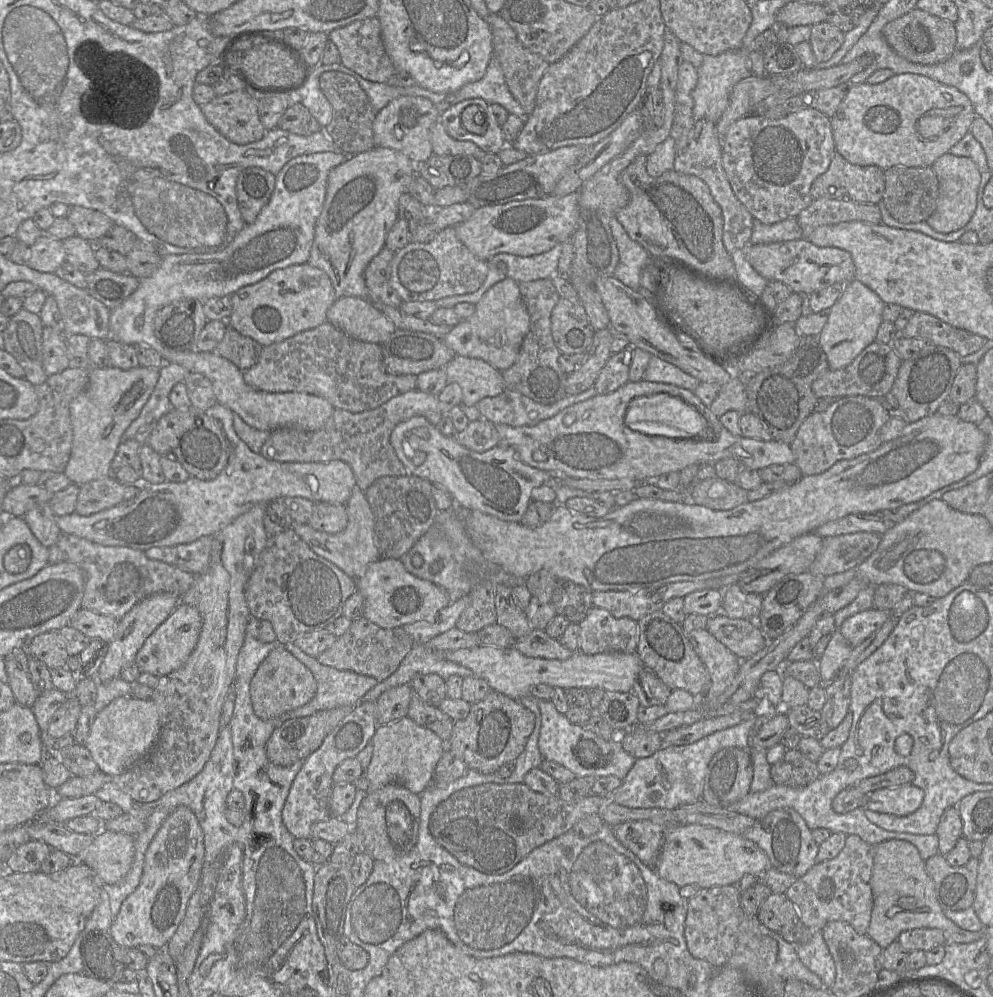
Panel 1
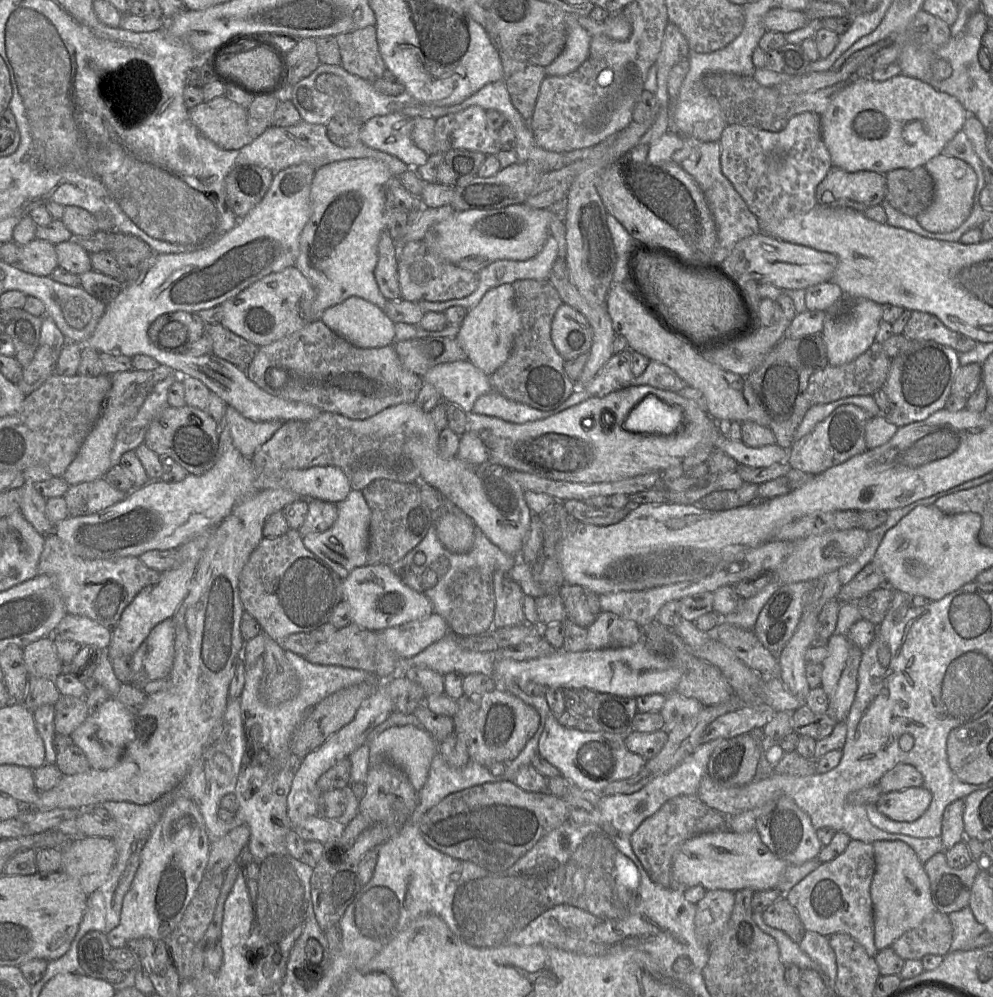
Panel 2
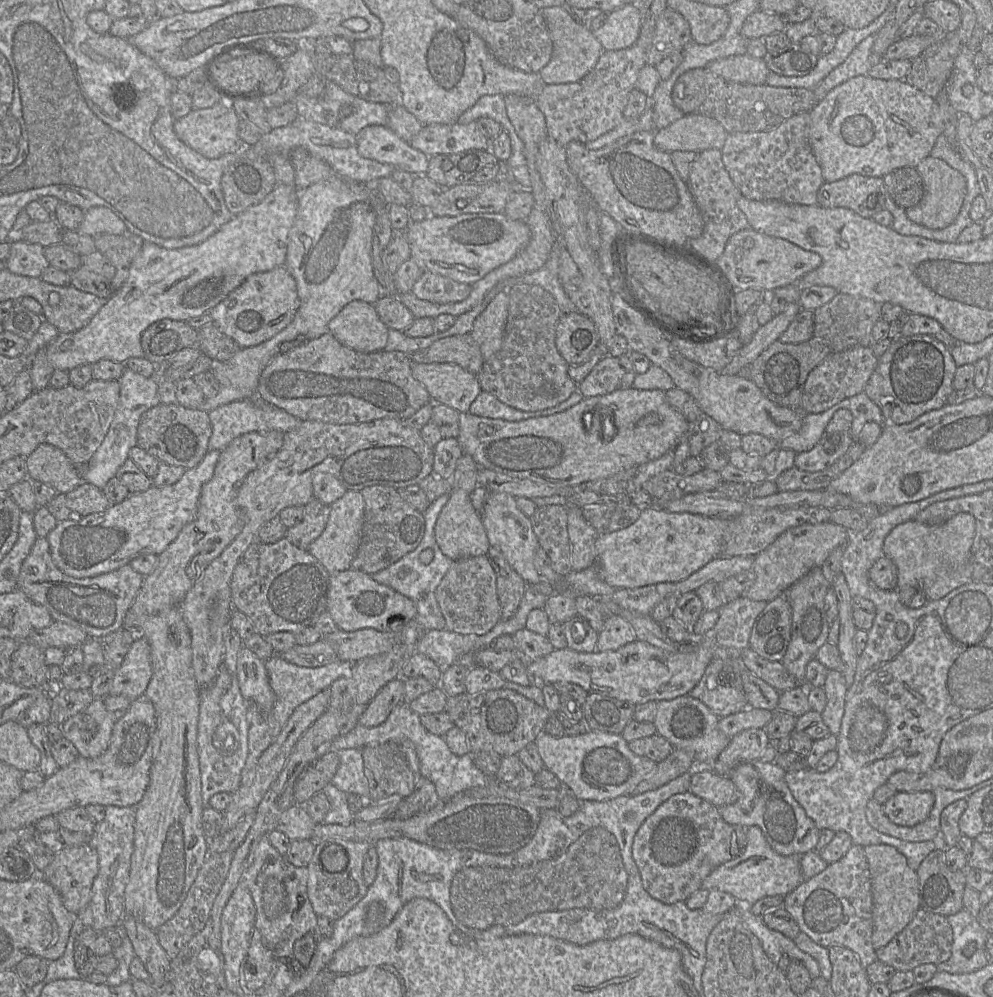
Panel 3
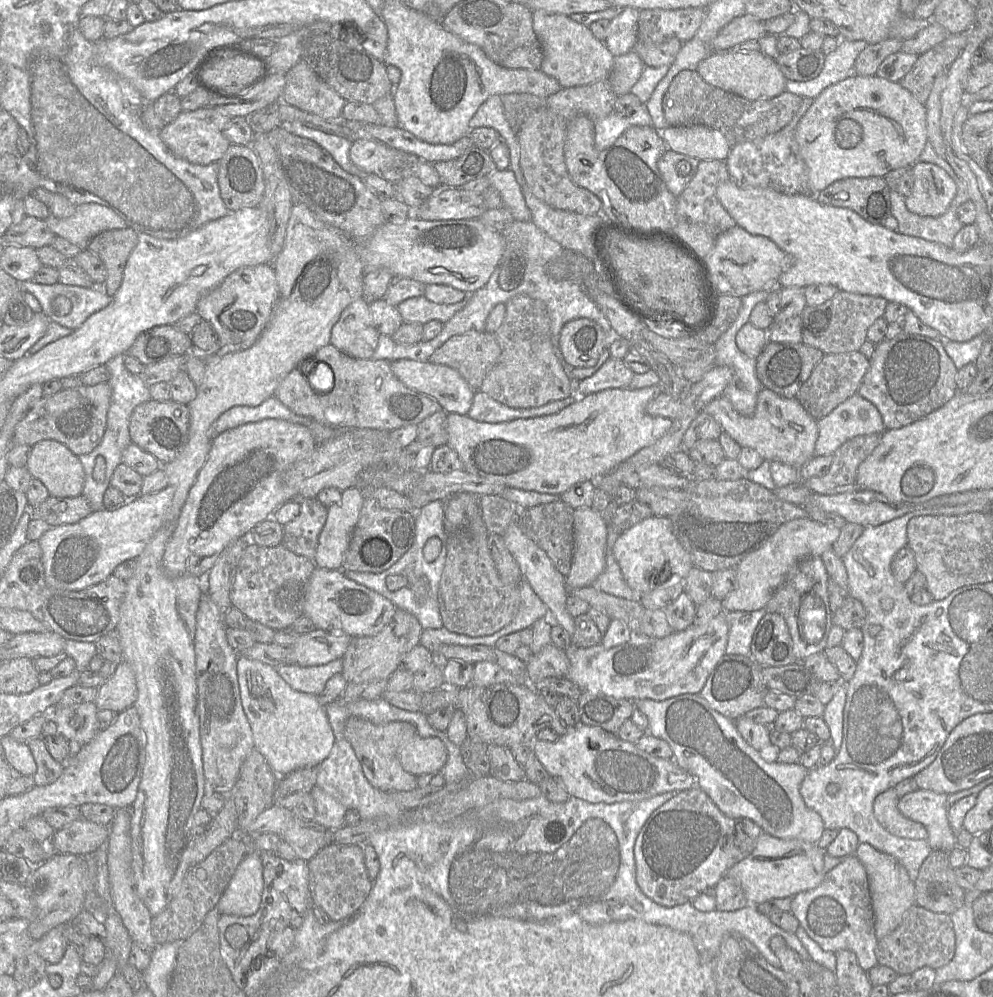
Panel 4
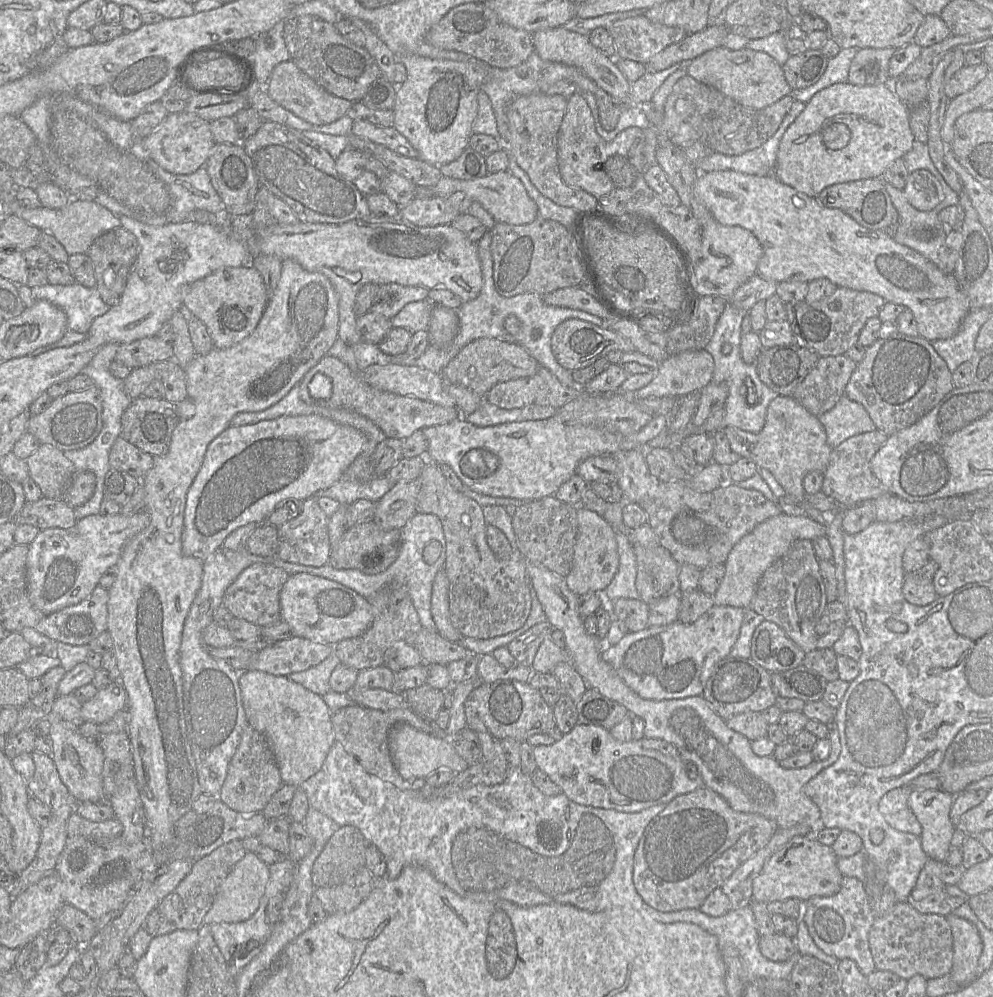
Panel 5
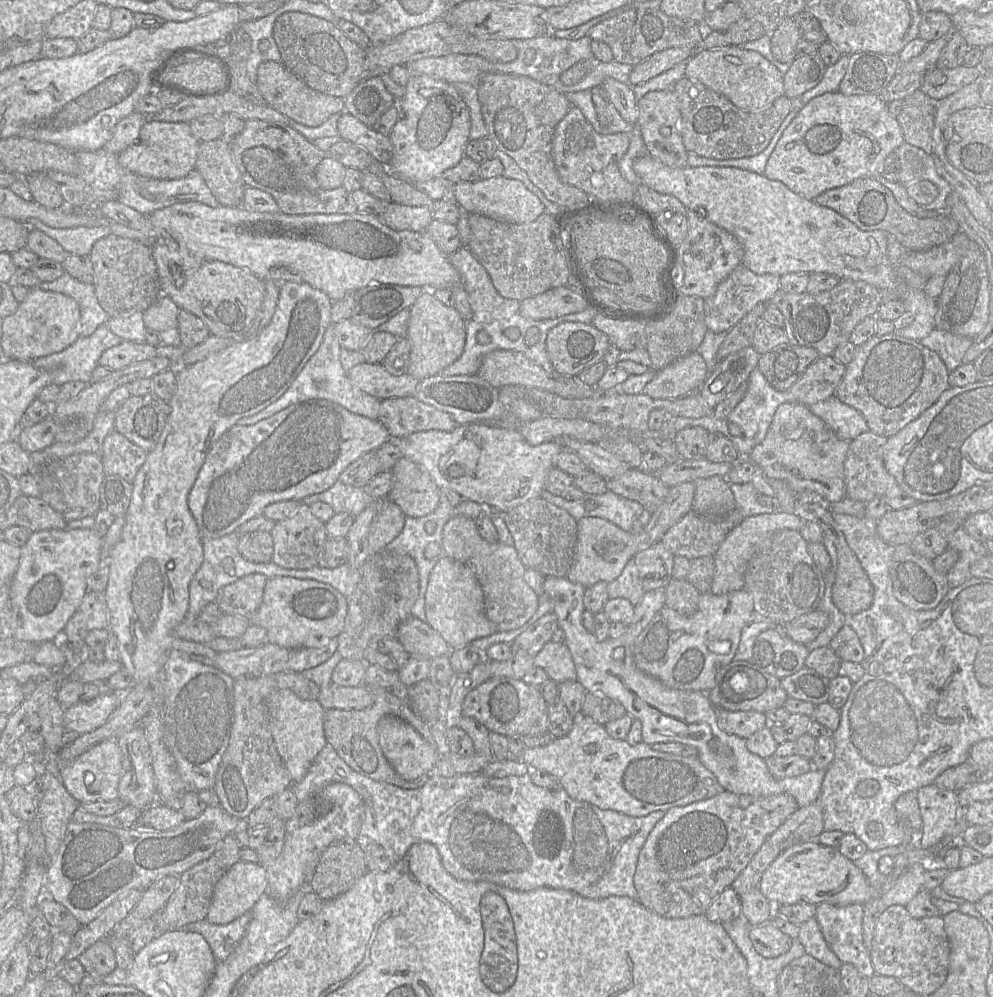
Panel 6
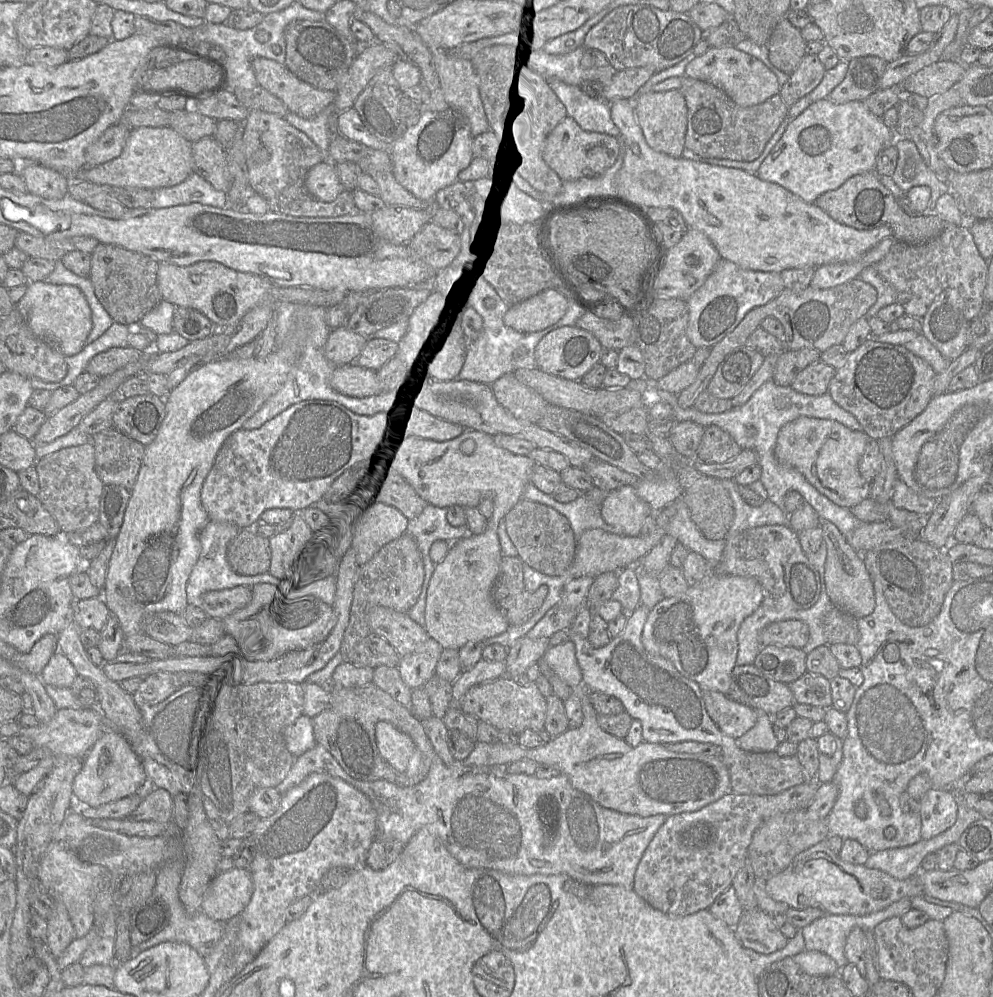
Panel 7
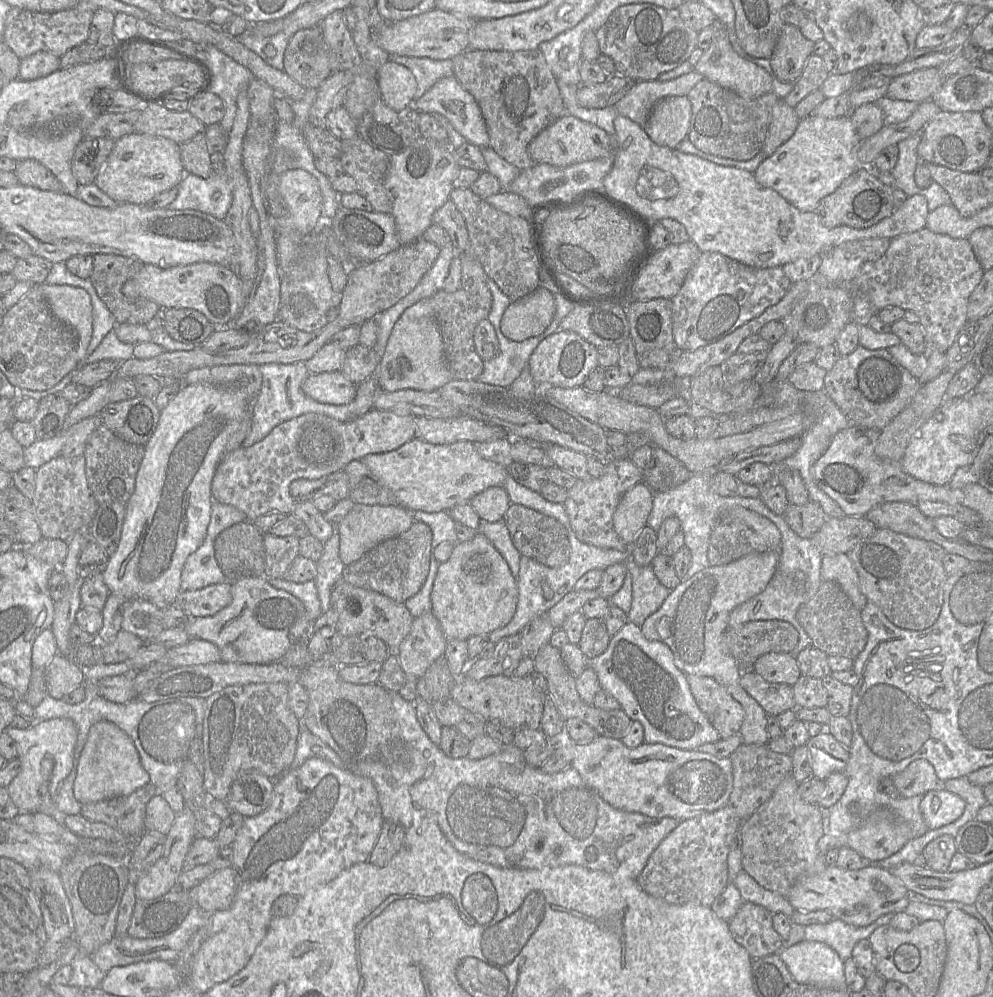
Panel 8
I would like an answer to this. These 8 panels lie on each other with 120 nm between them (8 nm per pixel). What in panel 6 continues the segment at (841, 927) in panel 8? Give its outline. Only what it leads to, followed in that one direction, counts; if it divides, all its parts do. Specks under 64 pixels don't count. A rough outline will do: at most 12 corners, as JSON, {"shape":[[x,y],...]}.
{"shape":[[815,917],[800,925],[805,953],[832,968],[842,963]]}

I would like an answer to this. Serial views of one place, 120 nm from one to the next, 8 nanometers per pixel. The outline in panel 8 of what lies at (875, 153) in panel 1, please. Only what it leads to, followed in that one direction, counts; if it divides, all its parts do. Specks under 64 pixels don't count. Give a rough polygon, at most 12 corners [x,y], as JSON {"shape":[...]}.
{"shape":[[849,115],[800,119],[753,173],[816,212],[859,167]]}

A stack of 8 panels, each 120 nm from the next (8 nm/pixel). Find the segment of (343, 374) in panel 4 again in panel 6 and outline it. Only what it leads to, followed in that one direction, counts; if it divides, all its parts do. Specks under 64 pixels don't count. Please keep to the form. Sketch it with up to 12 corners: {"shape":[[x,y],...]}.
{"shape":[[414,396],[382,399],[390,438],[450,432],[450,414]]}

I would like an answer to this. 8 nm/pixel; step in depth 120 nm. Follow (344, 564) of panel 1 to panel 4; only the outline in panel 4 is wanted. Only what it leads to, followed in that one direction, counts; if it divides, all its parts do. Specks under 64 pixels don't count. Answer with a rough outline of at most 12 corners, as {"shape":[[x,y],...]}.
{"shape":[[342,491],[319,535],[316,567],[342,570],[363,497]]}

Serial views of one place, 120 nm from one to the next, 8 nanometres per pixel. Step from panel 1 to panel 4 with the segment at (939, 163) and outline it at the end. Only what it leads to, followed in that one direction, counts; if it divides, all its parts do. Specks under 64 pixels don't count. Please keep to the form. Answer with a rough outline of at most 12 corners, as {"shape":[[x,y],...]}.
{"shape":[[916,162],[907,209],[938,217],[957,194],[956,182],[933,163]]}

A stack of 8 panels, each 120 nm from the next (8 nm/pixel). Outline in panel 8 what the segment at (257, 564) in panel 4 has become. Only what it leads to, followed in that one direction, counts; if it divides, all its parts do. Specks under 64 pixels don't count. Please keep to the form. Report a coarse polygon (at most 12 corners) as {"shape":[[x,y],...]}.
{"shape":[[232,583],[182,591],[173,604],[189,618],[232,601]]}

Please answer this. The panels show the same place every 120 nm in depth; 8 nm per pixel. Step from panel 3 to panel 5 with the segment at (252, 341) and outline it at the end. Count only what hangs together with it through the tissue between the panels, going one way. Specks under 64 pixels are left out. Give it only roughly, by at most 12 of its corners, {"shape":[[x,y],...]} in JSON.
{"shape":[[251,264],[223,267],[182,288],[183,309],[214,348],[257,327],[269,301]]}

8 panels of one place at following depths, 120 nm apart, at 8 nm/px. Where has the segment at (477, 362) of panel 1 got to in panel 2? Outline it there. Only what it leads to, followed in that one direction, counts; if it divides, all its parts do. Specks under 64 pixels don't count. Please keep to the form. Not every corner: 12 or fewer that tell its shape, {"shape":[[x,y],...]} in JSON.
{"shape":[[469,360],[439,364],[424,376],[442,401],[473,412],[491,392]]}

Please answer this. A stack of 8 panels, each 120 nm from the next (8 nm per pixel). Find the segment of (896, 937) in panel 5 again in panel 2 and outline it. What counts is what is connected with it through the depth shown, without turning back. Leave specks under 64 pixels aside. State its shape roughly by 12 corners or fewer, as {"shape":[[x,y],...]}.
{"shape":[[935,910],[892,945],[903,960],[945,956],[948,914]]}

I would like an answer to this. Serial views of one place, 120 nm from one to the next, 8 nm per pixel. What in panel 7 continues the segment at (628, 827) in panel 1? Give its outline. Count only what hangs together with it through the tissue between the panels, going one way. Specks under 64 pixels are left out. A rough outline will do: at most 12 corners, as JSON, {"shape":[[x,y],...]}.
{"shape":[[817,781],[730,792],[667,817],[633,890],[670,916],[708,909],[769,818]]}

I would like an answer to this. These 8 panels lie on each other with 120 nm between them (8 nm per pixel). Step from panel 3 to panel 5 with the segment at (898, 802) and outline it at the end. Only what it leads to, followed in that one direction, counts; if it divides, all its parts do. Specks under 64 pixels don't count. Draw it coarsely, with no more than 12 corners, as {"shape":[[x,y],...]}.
{"shape":[[913,790],[908,806],[922,849],[945,862],[955,826],[954,795]]}

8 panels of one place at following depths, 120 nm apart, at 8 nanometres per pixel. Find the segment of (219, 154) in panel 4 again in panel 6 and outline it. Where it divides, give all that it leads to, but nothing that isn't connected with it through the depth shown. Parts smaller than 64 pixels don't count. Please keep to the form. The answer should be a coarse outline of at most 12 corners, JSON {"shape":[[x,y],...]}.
{"shape":[[148,119],[118,154],[127,172],[179,179],[200,141],[187,122]]}

